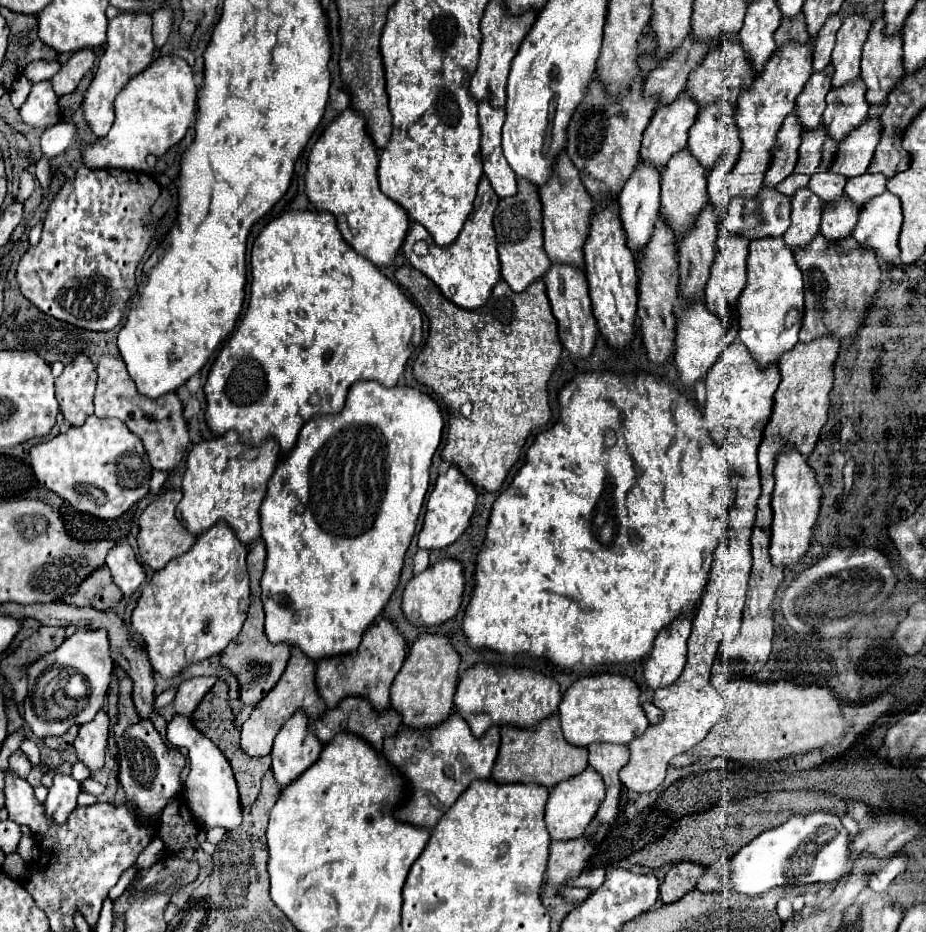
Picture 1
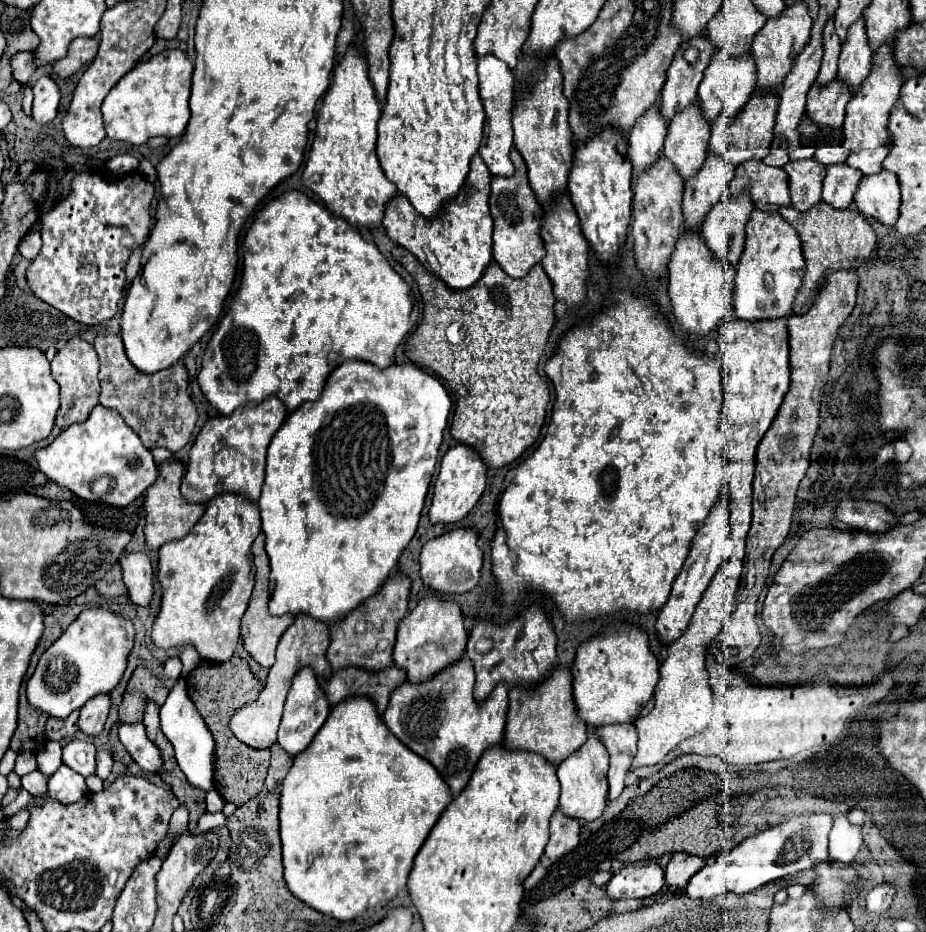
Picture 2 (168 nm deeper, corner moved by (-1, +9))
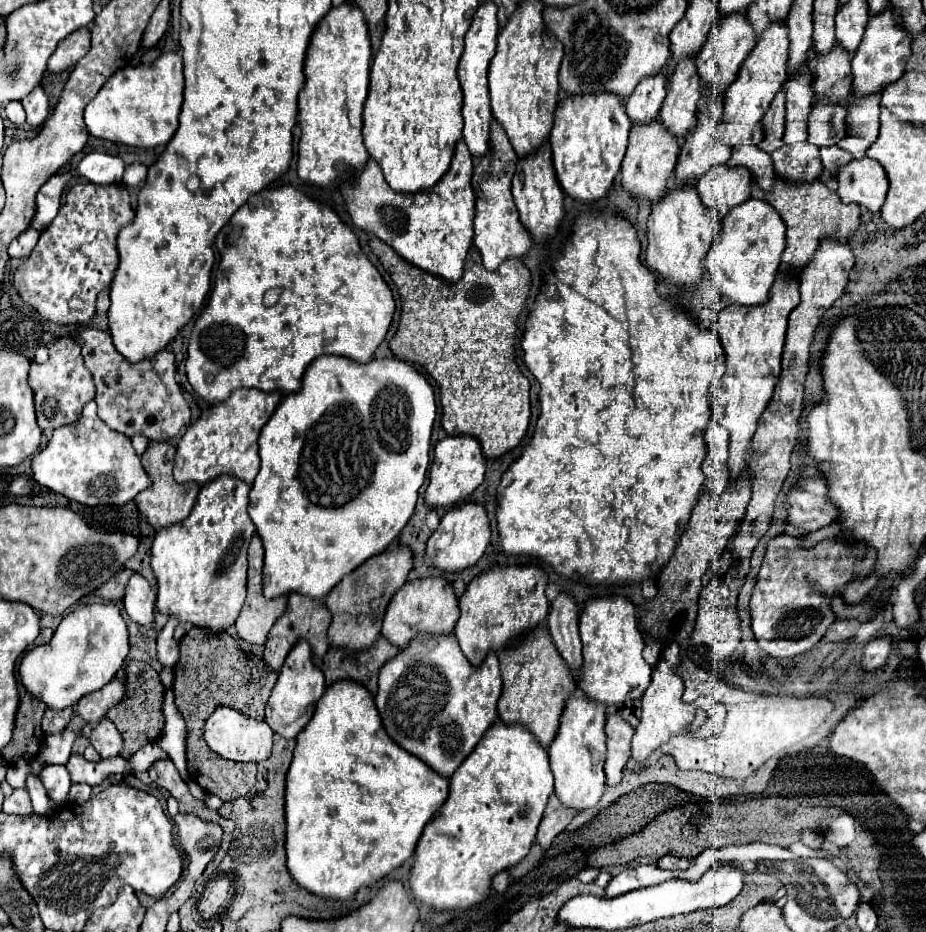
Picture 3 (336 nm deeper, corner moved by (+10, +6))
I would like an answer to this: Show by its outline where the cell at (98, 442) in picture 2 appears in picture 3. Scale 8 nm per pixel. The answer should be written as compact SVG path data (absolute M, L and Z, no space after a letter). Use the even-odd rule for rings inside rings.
M89 401L81 419L71 425L57 427L43 451L33 455L33 477L39 485L65 495L83 505L125 505L139 491L149 487L149 477L139 463L131 439L109 429L97 417L95 401Z

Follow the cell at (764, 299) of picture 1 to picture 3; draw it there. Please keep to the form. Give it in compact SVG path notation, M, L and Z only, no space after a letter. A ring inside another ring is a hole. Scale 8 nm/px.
M749 199L731 209L721 229L715 233L715 245L707 255L711 283L721 291L721 297L729 305L763 305L763 301L771 297L783 251L785 225L779 213L775 213L765 201Z

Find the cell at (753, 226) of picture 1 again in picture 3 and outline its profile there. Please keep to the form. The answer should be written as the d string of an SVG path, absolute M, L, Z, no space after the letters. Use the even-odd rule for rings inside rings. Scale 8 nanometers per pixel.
M743 145L739 149L733 149L727 165L729 167L745 167L747 171L751 171L753 181L763 191L771 191L775 185L775 171L771 165L771 157L767 153L763 153L761 149L757 149L755 145L751 145L751 147Z

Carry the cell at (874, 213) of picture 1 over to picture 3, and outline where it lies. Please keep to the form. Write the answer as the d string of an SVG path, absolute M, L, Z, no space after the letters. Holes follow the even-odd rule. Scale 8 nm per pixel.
M865 157L863 161L851 161L843 169L839 169L837 183L837 195L843 203L855 203L869 209L871 213L881 211L889 189L885 169L869 157Z

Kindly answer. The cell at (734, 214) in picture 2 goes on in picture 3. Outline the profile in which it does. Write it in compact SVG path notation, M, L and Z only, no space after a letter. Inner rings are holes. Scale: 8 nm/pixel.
M727 165L715 167L699 179L697 193L711 213L715 229L719 229L733 207L751 199L751 173L747 169L727 169Z

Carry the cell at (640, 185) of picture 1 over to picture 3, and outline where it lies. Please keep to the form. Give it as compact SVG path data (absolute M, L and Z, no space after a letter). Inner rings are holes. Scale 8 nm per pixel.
M663 73L647 77L647 81L641 81L637 89L631 93L631 97L625 101L625 109L631 123L645 125L651 123L651 119L659 117L659 109L665 95L667 95L667 79L663 77Z

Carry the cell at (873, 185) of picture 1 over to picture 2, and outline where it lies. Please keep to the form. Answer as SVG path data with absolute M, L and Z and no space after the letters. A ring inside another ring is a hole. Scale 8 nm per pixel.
M878 146L874 150L860 150L848 156L848 164L862 170L862 174L874 174L878 170L882 170L882 160L886 158L888 148L886 146Z

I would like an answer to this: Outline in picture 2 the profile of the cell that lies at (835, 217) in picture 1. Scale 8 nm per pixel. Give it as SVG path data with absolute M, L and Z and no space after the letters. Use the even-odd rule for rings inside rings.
M828 166L828 174L824 178L822 188L822 200L838 210L848 208L852 204L860 178L862 174L858 174L858 170L854 170L852 166Z

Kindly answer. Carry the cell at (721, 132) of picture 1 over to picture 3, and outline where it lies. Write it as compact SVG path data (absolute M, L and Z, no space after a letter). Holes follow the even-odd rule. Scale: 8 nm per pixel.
M727 17L727 21L721 21L717 29L713 29L707 37L705 47L699 51L695 63L697 63L697 73L701 77L701 83L705 87L717 89L719 93L725 93L727 87L737 79L737 73L755 47L757 37L751 33L751 25L747 25L745 17Z

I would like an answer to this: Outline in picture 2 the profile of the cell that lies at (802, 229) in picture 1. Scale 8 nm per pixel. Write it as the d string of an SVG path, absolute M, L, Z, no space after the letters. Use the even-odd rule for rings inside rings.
M816 158L788 160L784 166L790 184L792 206L796 210L810 210L822 198L822 180L826 176L826 166L818 164Z

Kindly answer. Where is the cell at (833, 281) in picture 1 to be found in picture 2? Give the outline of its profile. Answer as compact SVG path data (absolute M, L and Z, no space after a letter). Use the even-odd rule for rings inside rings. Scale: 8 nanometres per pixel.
M818 202L816 206L812 206L806 212L798 212L792 206L786 206L786 210L782 210L780 214L788 220L790 226L796 228L796 232L802 240L806 274L804 274L802 286L796 294L796 300L792 304L792 310L798 314L804 314L810 310L816 290L820 290L826 274L830 274L834 270L852 270L862 264L862 258L864 258L864 262L868 260L870 252L876 248L876 234L872 230L872 226L868 224L868 220L862 218L862 214L858 214L854 208L834 210L832 206L826 206L826 202Z

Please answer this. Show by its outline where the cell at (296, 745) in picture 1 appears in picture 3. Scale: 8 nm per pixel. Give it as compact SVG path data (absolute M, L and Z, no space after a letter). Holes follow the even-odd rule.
M295 645L295 649L291 649L291 653L279 673L279 679L273 687L273 693L267 701L265 721L269 723L273 733L291 741L309 723L309 719L315 713L315 705L323 693L325 693L325 679L323 679L321 669L317 669L311 661L311 649L307 649L307 645Z

